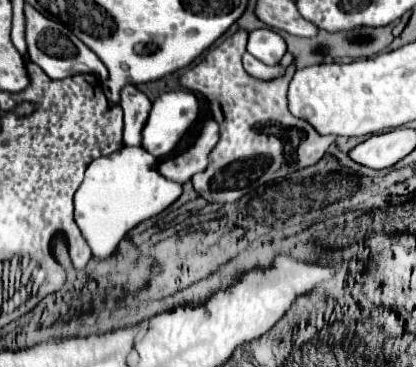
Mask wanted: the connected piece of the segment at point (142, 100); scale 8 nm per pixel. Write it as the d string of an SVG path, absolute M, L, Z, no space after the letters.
M124 86L120 92L122 112L124 112L124 144L136 144L140 132L146 124L150 112L150 100L136 86Z

